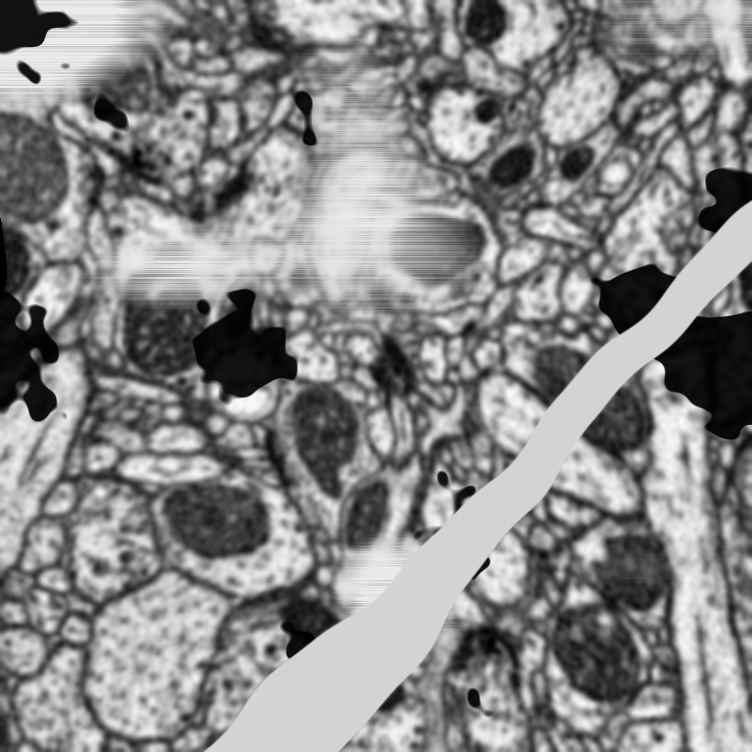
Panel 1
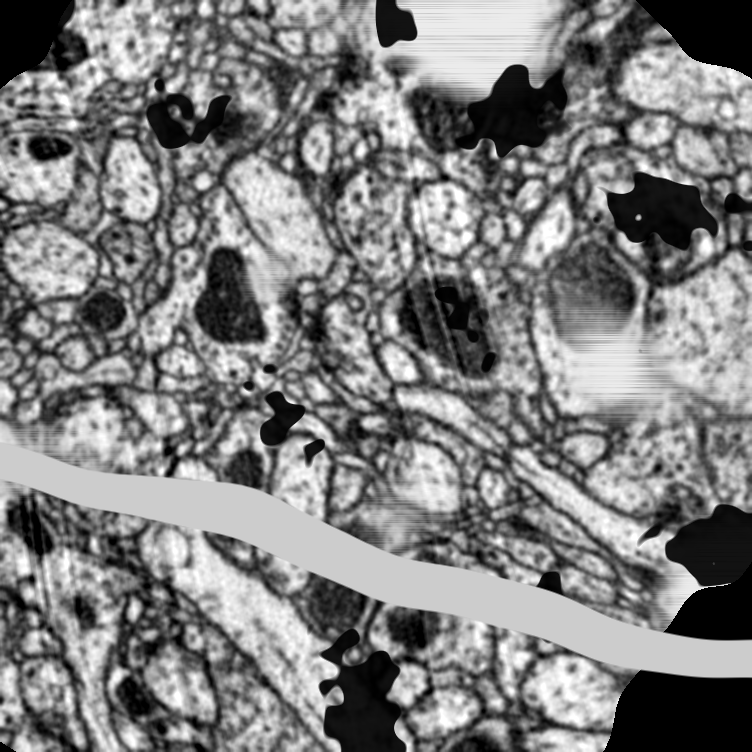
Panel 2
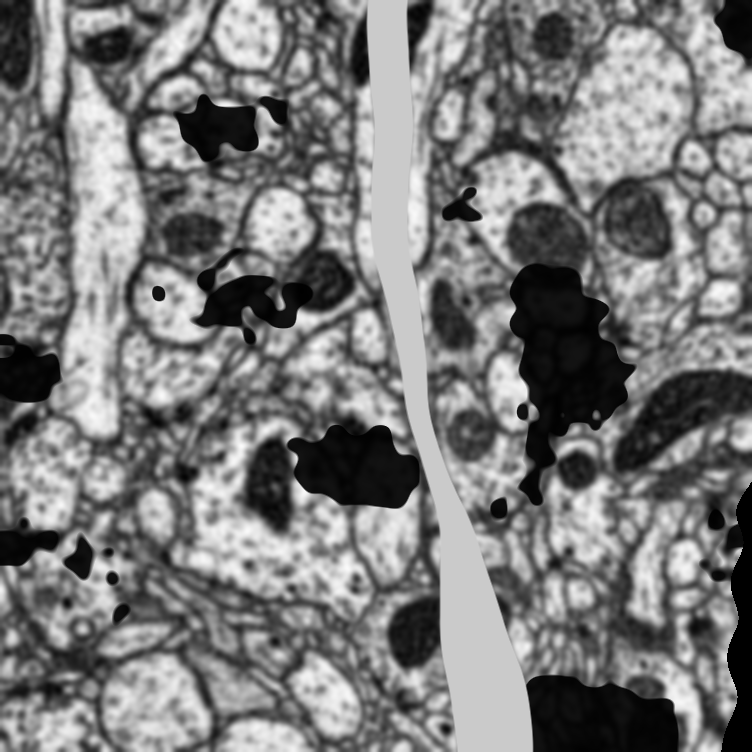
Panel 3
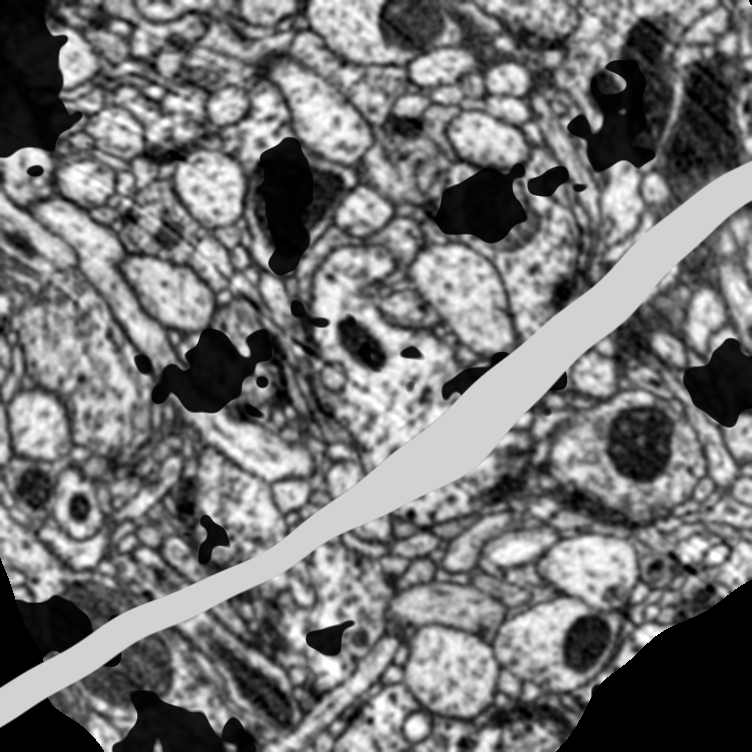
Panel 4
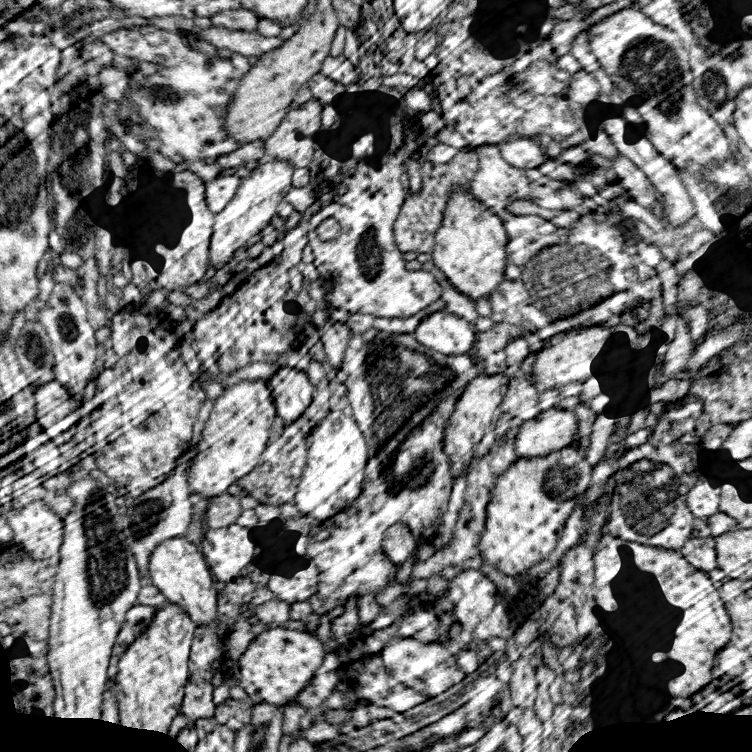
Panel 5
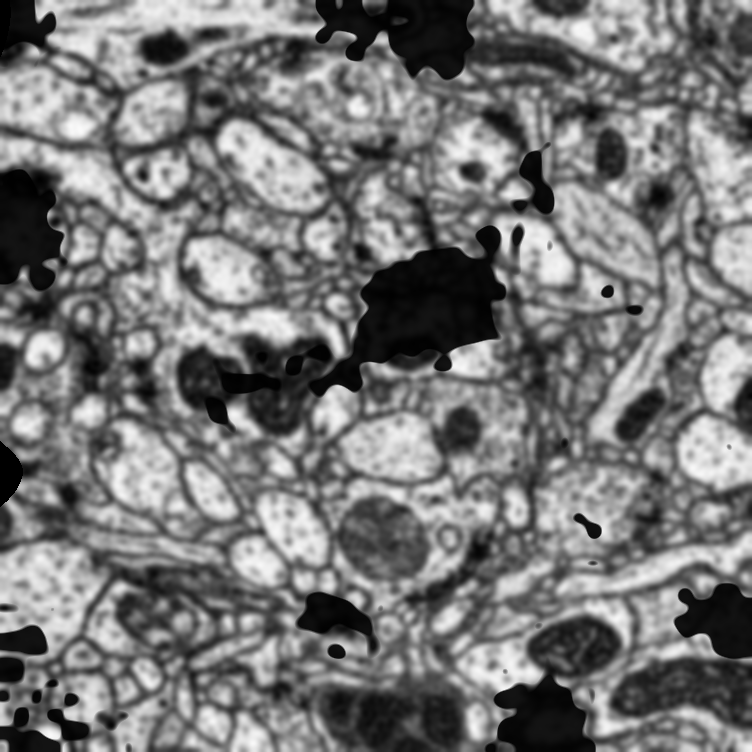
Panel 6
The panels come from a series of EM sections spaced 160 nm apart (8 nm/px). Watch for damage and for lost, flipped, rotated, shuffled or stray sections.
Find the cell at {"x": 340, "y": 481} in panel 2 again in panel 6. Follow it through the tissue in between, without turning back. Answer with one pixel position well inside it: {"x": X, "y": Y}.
{"x": 325, "y": 239}

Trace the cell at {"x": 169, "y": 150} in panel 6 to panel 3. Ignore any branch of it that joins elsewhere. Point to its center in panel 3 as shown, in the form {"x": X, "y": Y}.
{"x": 165, "y": 143}

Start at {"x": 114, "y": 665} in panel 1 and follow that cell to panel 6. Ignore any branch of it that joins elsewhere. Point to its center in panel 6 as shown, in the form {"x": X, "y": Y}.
{"x": 20, "y": 608}

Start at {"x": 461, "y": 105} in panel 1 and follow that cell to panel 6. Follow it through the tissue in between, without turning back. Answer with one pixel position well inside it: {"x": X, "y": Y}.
{"x": 711, "y": 451}

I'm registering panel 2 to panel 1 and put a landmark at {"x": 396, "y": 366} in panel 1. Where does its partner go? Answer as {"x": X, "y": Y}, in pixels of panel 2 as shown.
{"x": 331, "y": 344}

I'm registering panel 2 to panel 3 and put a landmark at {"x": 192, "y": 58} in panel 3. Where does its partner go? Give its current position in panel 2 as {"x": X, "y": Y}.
{"x": 500, "y": 721}

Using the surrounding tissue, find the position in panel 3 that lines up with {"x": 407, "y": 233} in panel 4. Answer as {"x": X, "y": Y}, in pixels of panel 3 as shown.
{"x": 383, "y": 384}

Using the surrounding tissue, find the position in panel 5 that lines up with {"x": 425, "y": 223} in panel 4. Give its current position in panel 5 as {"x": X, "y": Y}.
{"x": 486, "y": 294}

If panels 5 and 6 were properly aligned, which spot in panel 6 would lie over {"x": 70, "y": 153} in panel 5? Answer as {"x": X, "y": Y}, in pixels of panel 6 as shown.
{"x": 563, "y": 65}

